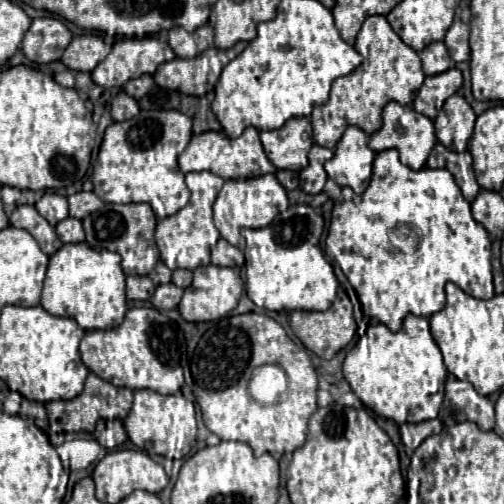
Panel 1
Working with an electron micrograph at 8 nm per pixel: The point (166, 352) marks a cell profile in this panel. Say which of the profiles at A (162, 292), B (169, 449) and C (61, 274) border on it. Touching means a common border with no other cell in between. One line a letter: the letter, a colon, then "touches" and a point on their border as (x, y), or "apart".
A: touches (156, 308)
B: touches (156, 391)
C: touches (111, 327)

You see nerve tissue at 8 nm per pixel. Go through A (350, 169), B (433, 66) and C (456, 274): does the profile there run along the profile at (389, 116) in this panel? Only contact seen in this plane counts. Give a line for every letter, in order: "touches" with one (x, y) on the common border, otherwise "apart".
A: touches (369, 145)
B: apart
C: touches (390, 148)

